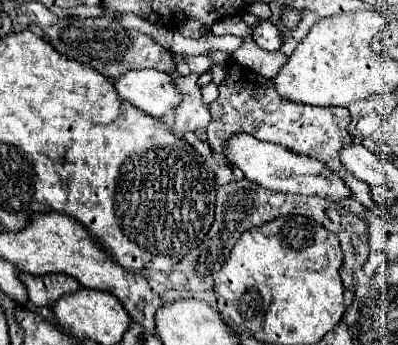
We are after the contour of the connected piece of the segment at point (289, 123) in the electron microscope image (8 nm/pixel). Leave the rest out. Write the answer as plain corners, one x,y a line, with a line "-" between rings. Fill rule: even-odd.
245,71
239,77
239,81
231,81
227,77
218,86
218,90
217,99
211,103
211,123
207,127
207,135
209,135
207,141
211,149
221,153
223,139
227,139
227,135
233,135
235,131
251,133
261,141
271,141
289,151
297,151
299,155
309,155
313,159
319,159
345,181
355,201
359,201
369,209
375,207
369,187
363,181
355,179
351,173
347,173
347,169
339,161
341,147
345,147
347,139
351,139
351,135
347,133
349,111
345,107
313,107
313,105
283,101
275,95
275,89
271,87
271,79
254,71

